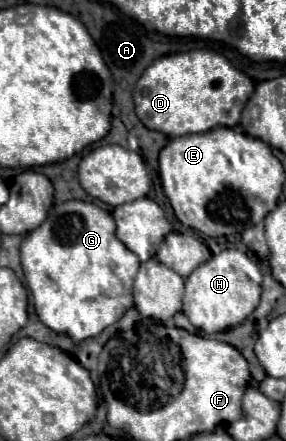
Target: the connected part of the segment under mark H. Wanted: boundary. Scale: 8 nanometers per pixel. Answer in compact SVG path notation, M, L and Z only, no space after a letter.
M235 247L214 255L210 261L202 263L196 271L192 271L192 275L186 277L182 309L184 315L196 329L202 329L208 335L240 325L262 299L264 268L270 268L267 260L256 259Z

